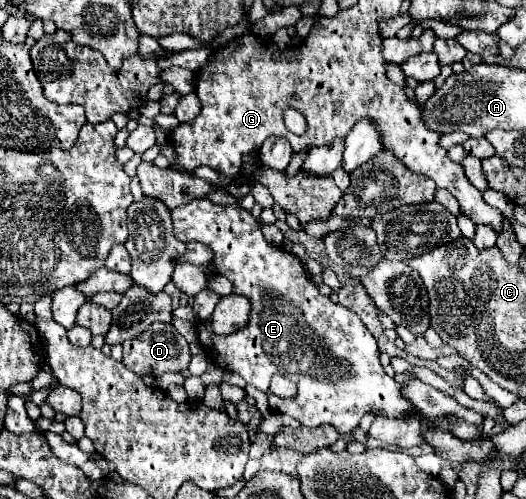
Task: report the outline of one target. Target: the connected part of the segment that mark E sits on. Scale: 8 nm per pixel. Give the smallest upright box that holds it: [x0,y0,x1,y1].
[170,198,496,474]

